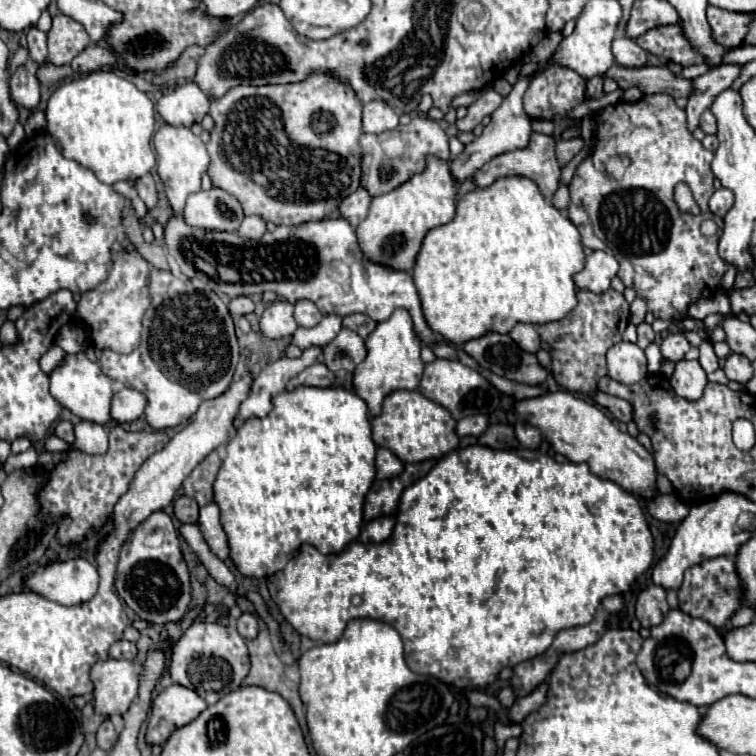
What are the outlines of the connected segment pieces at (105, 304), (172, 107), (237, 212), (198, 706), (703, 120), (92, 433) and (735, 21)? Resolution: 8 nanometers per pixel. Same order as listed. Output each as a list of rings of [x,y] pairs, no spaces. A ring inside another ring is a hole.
[[[116,253],[114,265],[106,281],[98,287],[82,293],[78,301],[76,317],[86,323],[90,329],[90,343],[96,349],[112,349],[118,353],[130,353],[140,345],[140,321],[144,309],[148,309],[150,293],[148,293],[148,273],[150,267],[146,259],[138,253]]]
[[[194,81],[164,93],[156,103],[158,113],[166,123],[184,127],[200,123],[202,117],[208,113],[208,107],[210,107],[210,97],[202,93]]]
[[[216,187],[190,195],[182,215],[190,227],[204,231],[236,231],[244,219],[240,203]]]
[[[178,683],[170,685],[152,703],[152,717],[146,731],[148,743],[162,745],[174,729],[194,721],[206,707],[206,701],[194,689]]]
[[[706,109],[700,117],[700,129],[706,133],[706,135],[716,135],[716,119],[712,117],[710,109]]]
[[[80,421],[74,427],[76,433],[76,441],[74,447],[80,449],[82,453],[90,453],[90,455],[102,455],[108,449],[108,433],[102,425],[92,423],[92,421]]]
[[[708,7],[708,21],[712,25],[716,41],[720,41],[730,49],[736,49],[742,45],[750,19],[752,15],[748,13],[732,13],[718,7]]]

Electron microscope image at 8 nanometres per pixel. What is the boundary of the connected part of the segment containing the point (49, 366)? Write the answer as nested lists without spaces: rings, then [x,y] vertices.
[[[52,345],[42,357],[40,357],[40,369],[44,373],[50,373],[54,367],[58,367],[64,359],[64,351],[58,345]]]

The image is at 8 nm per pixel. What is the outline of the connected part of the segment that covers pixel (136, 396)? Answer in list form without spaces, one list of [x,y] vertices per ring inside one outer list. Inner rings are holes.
[[[122,387],[112,397],[110,417],[116,423],[130,423],[144,413],[144,407],[146,407],[146,397],[140,391],[130,389],[130,387]]]

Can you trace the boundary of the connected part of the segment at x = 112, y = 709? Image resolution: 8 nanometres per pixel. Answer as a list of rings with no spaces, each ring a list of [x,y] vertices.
[[[126,659],[98,661],[90,669],[94,685],[94,711],[98,715],[124,715],[138,693],[140,667]]]

